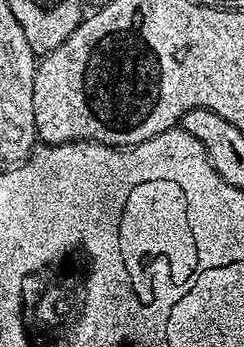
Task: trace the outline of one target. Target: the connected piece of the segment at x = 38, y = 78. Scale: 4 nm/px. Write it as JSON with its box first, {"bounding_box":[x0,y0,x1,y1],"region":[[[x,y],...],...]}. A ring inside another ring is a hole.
{"bounding_box":[34,18,133,147],"region":[[[85,18],[77,27],[76,32],[67,39],[58,49],[47,52],[37,62],[34,73],[34,121],[39,142],[44,145],[57,143],[105,143],[107,147],[128,145],[133,142],[130,135],[104,134],[99,125],[88,116],[84,107],[80,86],[83,83],[85,72],[82,59],[88,55],[90,41],[98,37],[102,23],[96,19]]]}

